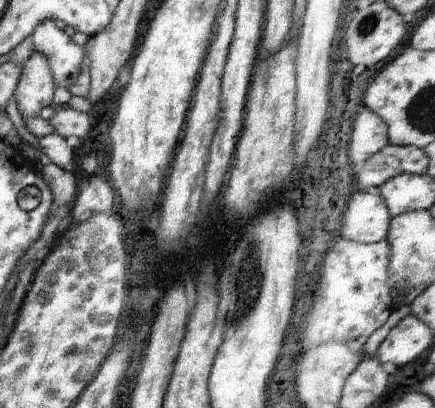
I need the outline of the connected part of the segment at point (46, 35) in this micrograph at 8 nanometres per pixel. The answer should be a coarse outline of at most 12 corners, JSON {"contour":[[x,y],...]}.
{"contour":[[53,19],[35,25],[34,50],[61,86],[75,84],[85,54]]}

